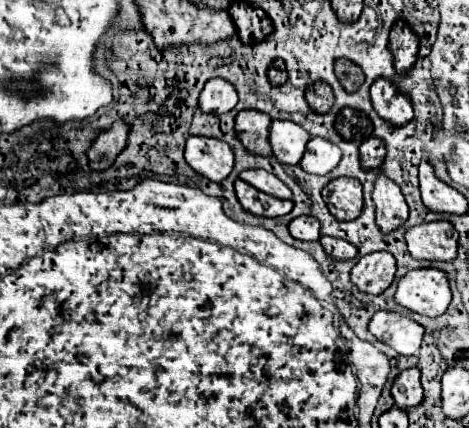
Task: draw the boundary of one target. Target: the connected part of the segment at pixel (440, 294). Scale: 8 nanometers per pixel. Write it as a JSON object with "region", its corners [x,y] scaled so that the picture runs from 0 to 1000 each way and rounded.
{"region":[[[889,629],[855,647],[842,708],[910,741],[936,741],[962,708],[953,643],[936,629]]]}

